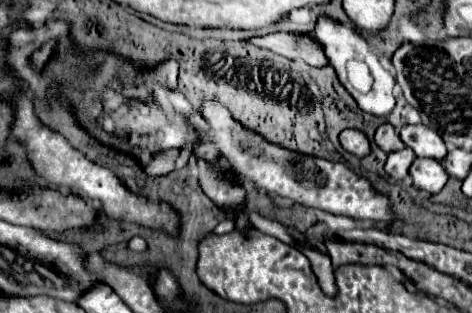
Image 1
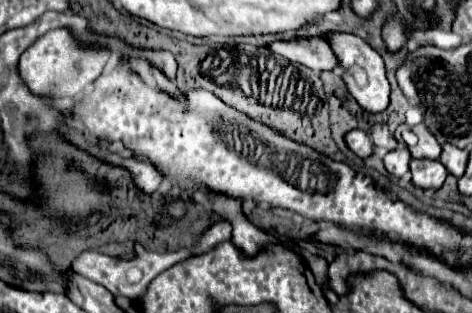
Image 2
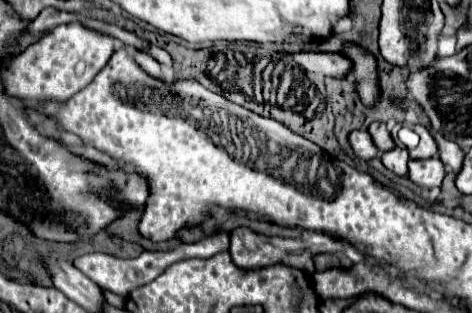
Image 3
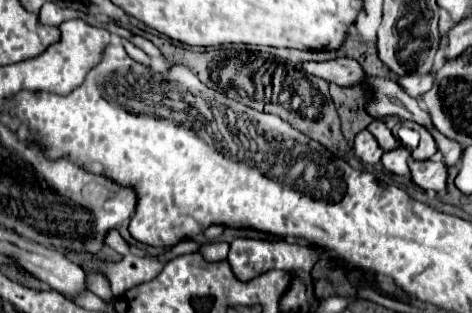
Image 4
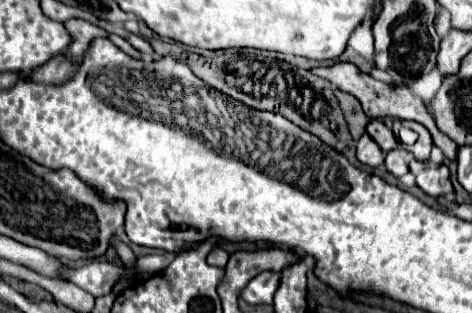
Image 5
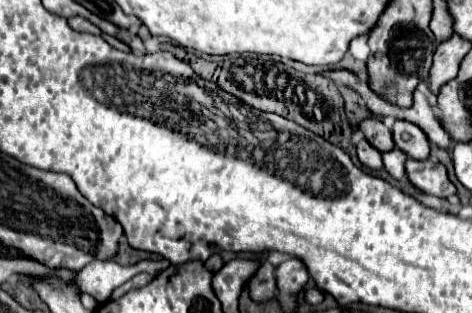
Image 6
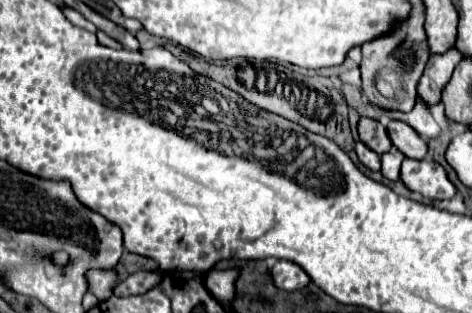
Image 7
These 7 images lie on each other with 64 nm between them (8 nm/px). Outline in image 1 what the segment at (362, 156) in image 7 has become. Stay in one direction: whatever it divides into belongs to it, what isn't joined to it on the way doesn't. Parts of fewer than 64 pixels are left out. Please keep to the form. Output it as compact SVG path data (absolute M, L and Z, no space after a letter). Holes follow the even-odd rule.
M344 130L340 136L340 142L344 150L348 150L350 154L356 154L358 158L364 158L370 154L370 140L360 130Z

